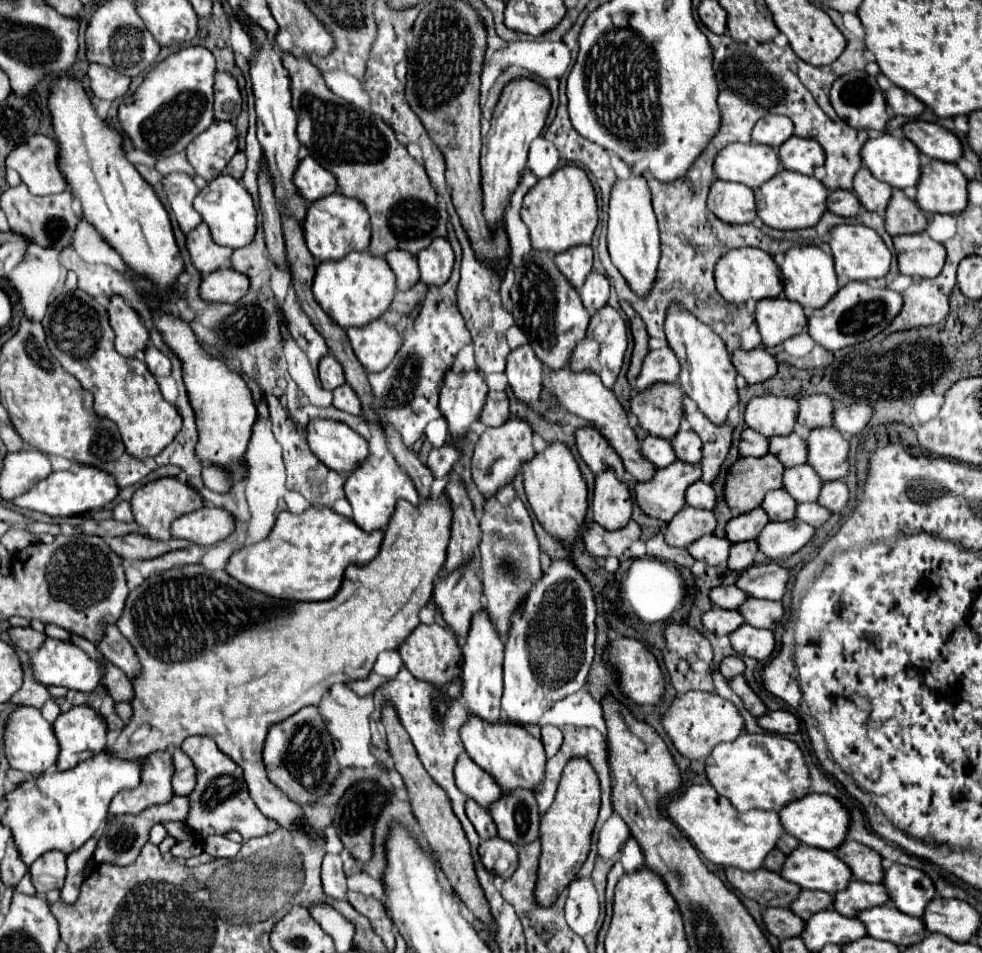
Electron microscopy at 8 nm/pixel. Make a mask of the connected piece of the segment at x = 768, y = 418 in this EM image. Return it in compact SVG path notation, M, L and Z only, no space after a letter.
M785 396L751 398L745 408L745 424L765 438L787 436L793 432L797 418L797 402Z

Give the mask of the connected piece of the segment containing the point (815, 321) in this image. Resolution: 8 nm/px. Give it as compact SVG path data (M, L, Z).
M847 282L835 298L819 310L813 310L809 316L809 334L811 338L825 346L827 350L841 350L865 340L871 340L883 332L903 308L903 298L899 292L889 288L873 288L865 282Z

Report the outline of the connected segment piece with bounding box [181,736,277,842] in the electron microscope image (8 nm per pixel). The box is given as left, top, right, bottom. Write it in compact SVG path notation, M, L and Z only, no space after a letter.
M189 736L181 744L181 750L193 760L197 768L197 786L187 796L191 800L191 812L187 814L185 822L191 828L195 840L203 842L203 838L211 834L225 836L231 830L241 832L243 840L249 840L255 836L265 836L277 828L275 820L265 818L249 798L243 786L243 770L227 754L223 754L213 740L207 736Z

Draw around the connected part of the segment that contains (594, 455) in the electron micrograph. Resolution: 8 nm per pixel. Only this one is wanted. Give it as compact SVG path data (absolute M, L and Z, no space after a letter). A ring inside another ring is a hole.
M595 428L575 430L575 438L577 438L577 450L579 450L583 462L591 468L591 472L595 476L599 472L611 468L623 480L623 474L625 474L623 462L619 460L617 452L609 446L609 442Z

